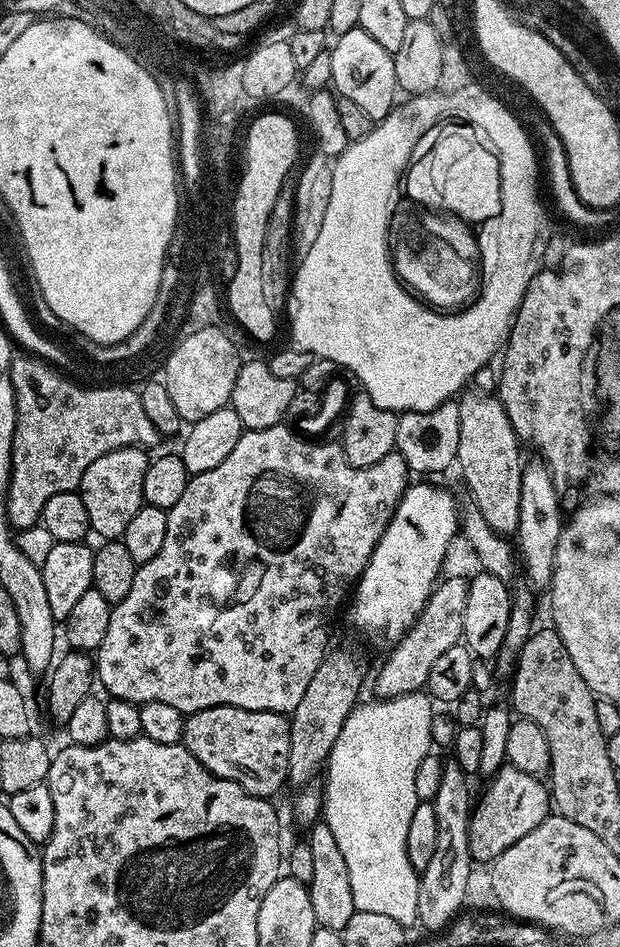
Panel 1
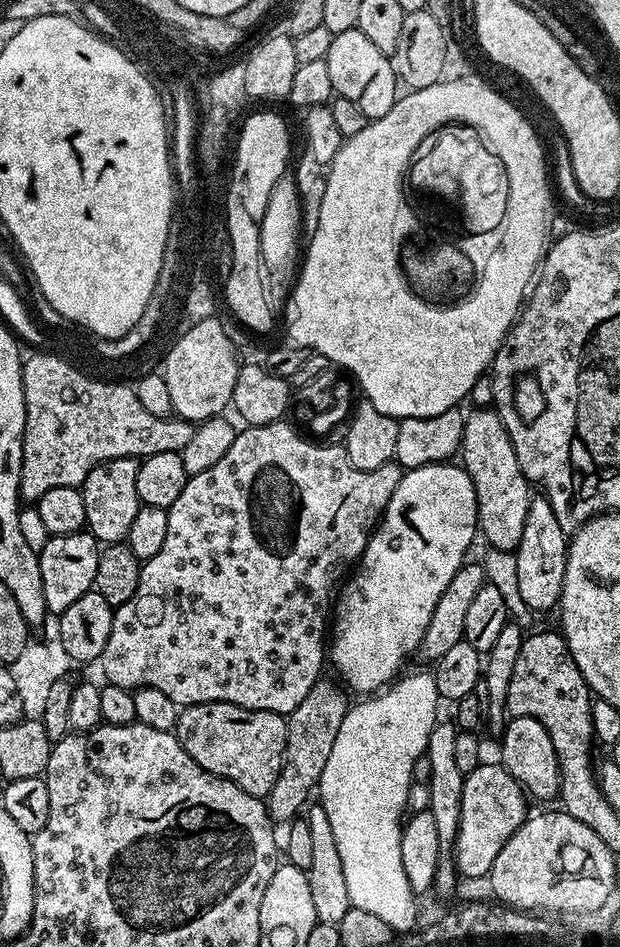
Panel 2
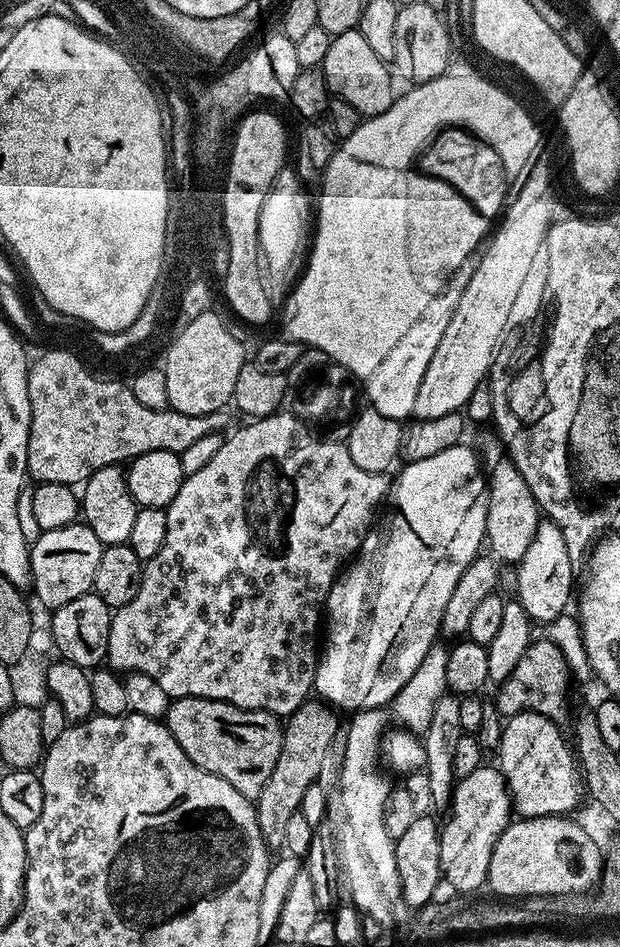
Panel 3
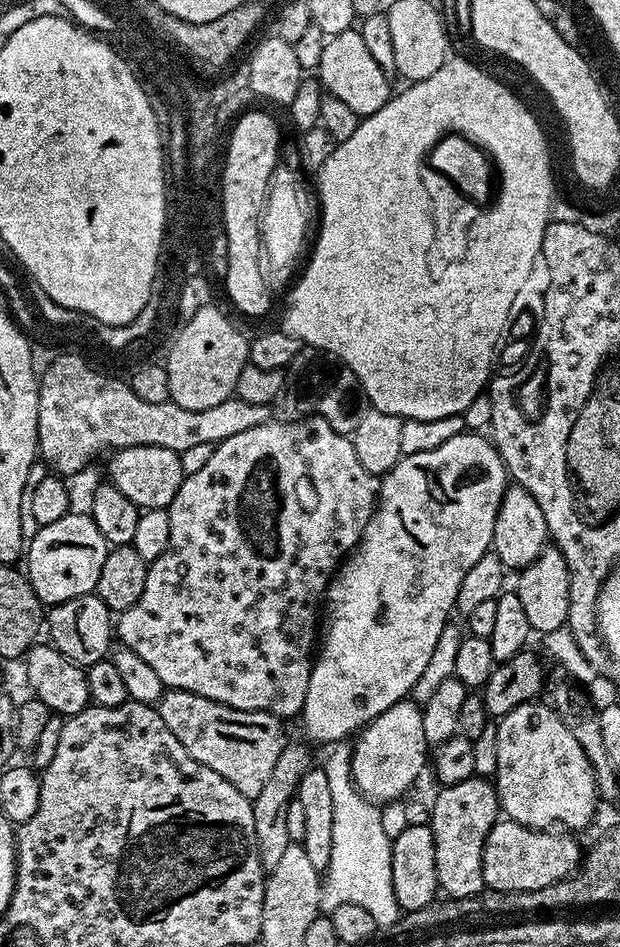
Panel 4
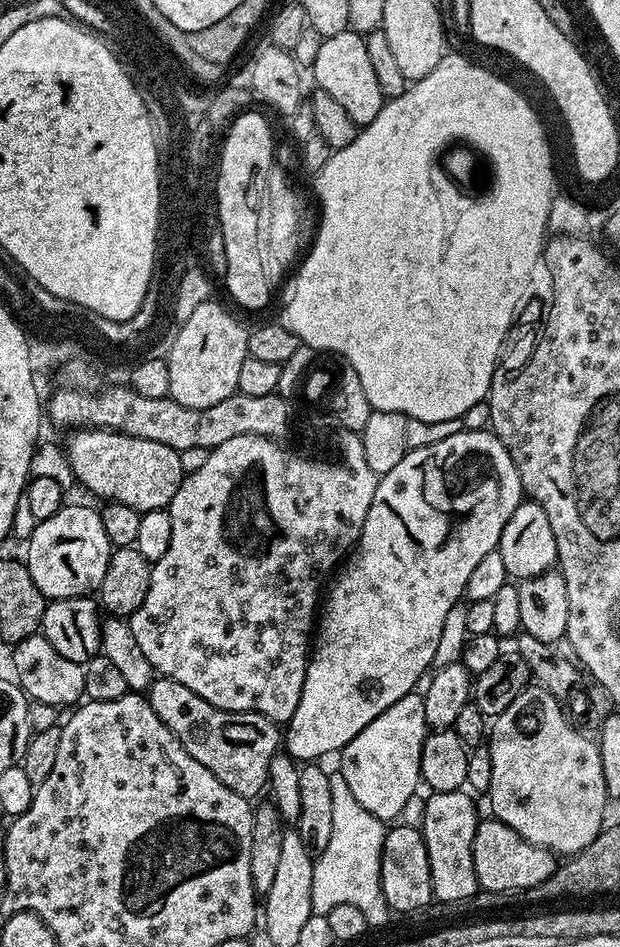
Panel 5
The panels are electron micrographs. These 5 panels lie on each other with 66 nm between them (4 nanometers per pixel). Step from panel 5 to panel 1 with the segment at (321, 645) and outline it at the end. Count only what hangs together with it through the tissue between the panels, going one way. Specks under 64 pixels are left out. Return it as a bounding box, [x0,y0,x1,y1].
[350,483,461,642]

